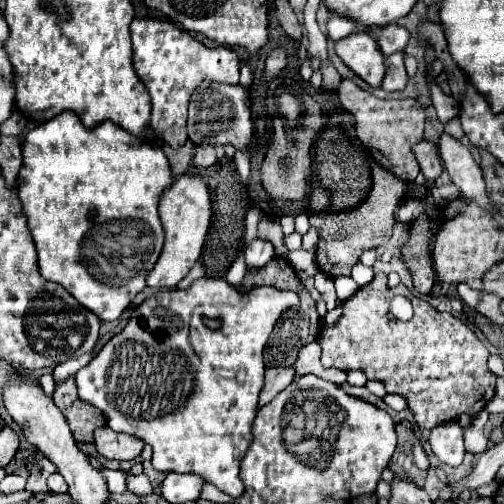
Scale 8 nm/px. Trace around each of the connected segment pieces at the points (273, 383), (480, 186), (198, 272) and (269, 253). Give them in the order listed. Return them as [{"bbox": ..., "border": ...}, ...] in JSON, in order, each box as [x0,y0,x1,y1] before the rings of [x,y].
[{"bbox":[258,367,294,407],"border":[[[270,367],[264,375],[264,387],[260,391],[258,407],[270,403],[282,389],[286,389],[294,379],[294,367]]]},{"bbox":[438,133,488,209],"border":[[[442,133],[438,137],[438,151],[452,183],[458,185],[458,189],[466,199],[476,201],[482,209],[486,209],[488,207],[486,189],[484,189],[486,185],[482,179],[480,165],[474,161],[472,153],[448,133]]]},{"bbox":[178,263,204,287],"border":[[[196,263],[196,265],[190,269],[190,273],[178,283],[178,287],[188,287],[192,281],[196,281],[196,279],[200,279],[200,277],[204,277],[204,267],[202,267],[202,263]]]},{"bbox":[244,239,274,269],"border":[[[254,239],[254,241],[248,241],[248,243],[244,245],[244,261],[246,261],[248,267],[260,269],[260,267],[264,267],[272,257],[274,257],[274,247],[272,247],[272,243],[268,243],[268,241]]]}]

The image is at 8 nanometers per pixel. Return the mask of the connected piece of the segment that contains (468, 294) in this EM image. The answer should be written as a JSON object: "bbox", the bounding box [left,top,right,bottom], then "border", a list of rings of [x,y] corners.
{"bbox":[457,283,481,309],"border":[[[460,283],[457,286],[458,296],[462,301],[472,309],[476,309],[476,305],[480,302],[481,294],[473,290],[465,283]]]}

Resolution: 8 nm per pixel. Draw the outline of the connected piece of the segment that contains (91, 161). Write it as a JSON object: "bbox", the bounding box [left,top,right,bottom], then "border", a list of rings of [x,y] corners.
{"bbox":[18,111,172,321],"border":[[[62,111],[60,115],[56,115],[54,119],[38,125],[36,129],[32,129],[26,135],[26,143],[22,147],[22,155],[24,155],[24,163],[22,169],[18,173],[18,183],[20,183],[20,197],[30,221],[30,231],[36,243],[36,251],[38,251],[38,265],[40,265],[40,273],[44,279],[60,283],[64,289],[68,289],[86,309],[90,309],[92,313],[96,313],[102,321],[114,321],[122,315],[122,311],[130,305],[132,297],[136,293],[140,293],[146,287],[146,275],[148,271],[154,267],[160,251],[162,251],[162,243],[164,243],[164,231],[160,225],[160,217],[158,217],[158,201],[160,195],[172,185],[172,171],[170,171],[170,163],[160,147],[160,143],[156,143],[156,147],[152,147],[152,143],[146,137],[136,137],[130,135],[126,129],[116,127],[112,121],[104,121],[100,123],[96,129],[86,129],[82,125],[82,121],[72,113],[72,111]]]}

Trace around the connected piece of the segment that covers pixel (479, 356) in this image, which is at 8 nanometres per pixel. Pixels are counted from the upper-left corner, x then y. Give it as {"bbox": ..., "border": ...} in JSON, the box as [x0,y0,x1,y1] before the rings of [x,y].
{"bbox":[318,275,496,441],"border":[[[376,275],[372,283],[362,287],[344,303],[344,317],[336,327],[322,331],[318,343],[322,347],[324,367],[336,367],[342,371],[358,369],[368,379],[384,383],[386,393],[402,395],[408,403],[408,409],[414,413],[422,437],[428,441],[430,431],[438,427],[438,423],[456,421],[462,413],[478,415],[478,411],[482,411],[488,405],[488,401],[494,397],[496,375],[486,365],[490,351],[460,319],[452,317],[450,313],[436,311],[430,303],[418,297],[412,299],[412,305],[414,305],[414,317],[410,321],[404,323],[392,319],[388,315],[388,305],[386,305],[384,275]]]}

